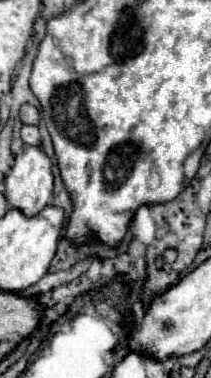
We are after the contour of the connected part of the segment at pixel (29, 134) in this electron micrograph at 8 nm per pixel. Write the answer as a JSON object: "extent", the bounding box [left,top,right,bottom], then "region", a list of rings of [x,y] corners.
{"extent":[21,126,41,146],"region":[[[23,126],[21,128],[21,138],[27,146],[37,146],[41,142],[41,136],[39,136],[39,128],[37,126]]]}

